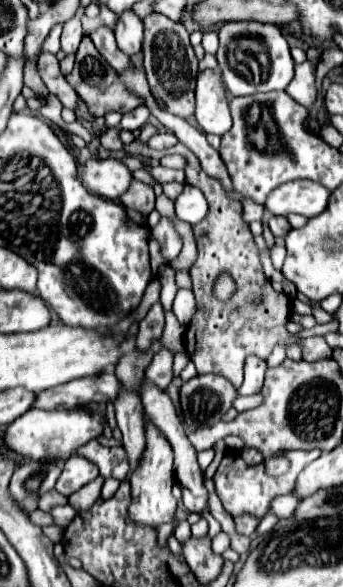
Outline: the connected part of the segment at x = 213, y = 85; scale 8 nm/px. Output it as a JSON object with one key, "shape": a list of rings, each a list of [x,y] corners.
{"shape":[[[205,70],[197,78],[195,88],[195,120],[205,134],[223,136],[231,128],[231,112],[225,90],[221,86],[221,72]]]}

